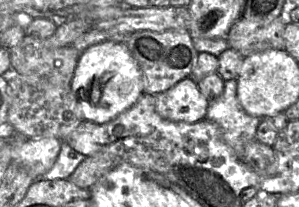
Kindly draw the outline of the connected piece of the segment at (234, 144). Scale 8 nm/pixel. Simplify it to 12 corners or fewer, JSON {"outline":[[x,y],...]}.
{"outline":[[237,81],[209,100],[205,119],[218,125],[243,161],[262,118],[237,98]]}

